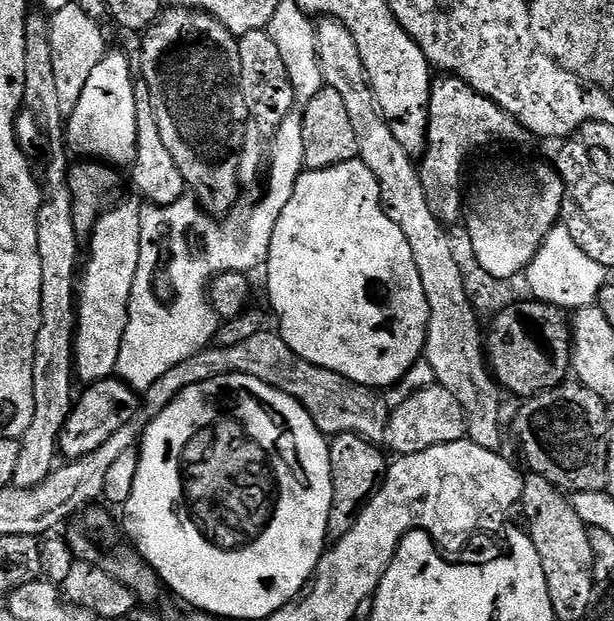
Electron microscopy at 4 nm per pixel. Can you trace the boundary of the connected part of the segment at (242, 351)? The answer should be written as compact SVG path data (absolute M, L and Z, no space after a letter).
M274 330L259 331L228 347L215 346L208 346L156 374L159 376L152 381L143 399L143 411L147 417L158 415L162 407L171 403L173 397L181 394L189 385L211 379L214 375L248 375L273 385L278 391L289 393L289 397L296 399L307 410L309 417L313 417L317 429L328 437L353 433L372 441L382 440L389 416L389 405L387 407L386 401L379 396L382 394L297 357L297 353L293 353L293 349L289 349L289 345L285 345L285 341Z

